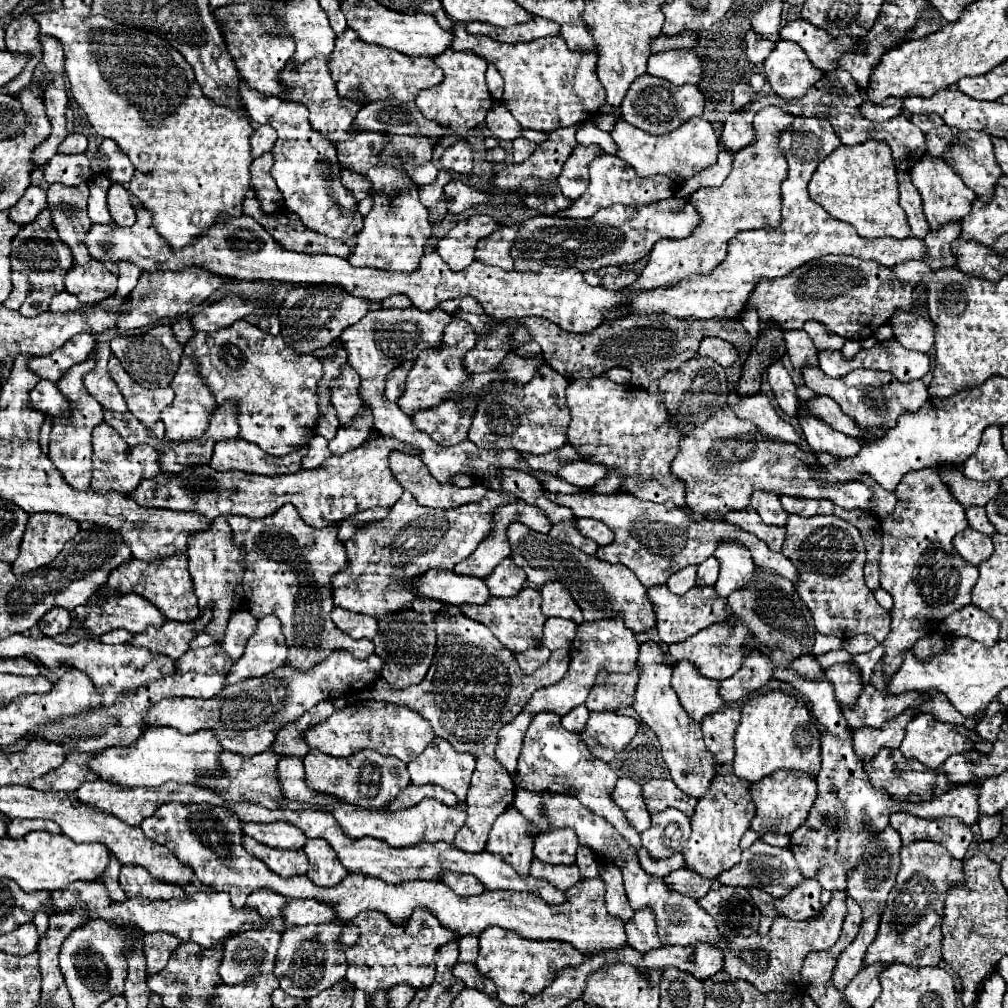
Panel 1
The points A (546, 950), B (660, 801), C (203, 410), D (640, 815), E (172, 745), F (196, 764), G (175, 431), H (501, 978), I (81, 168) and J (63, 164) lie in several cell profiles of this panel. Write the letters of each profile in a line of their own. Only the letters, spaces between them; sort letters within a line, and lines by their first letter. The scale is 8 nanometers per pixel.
A H
B
C G
D
E F
I J

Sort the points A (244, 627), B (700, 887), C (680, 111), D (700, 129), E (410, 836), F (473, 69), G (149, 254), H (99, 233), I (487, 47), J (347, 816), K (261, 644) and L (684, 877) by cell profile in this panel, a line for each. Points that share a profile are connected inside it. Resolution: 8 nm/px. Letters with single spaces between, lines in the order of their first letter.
A
B L
C
D
E J
F
G H
I
K

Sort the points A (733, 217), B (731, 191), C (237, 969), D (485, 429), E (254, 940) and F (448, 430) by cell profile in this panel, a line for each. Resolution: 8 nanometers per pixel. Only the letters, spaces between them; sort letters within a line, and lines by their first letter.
A B
C E
D
F

